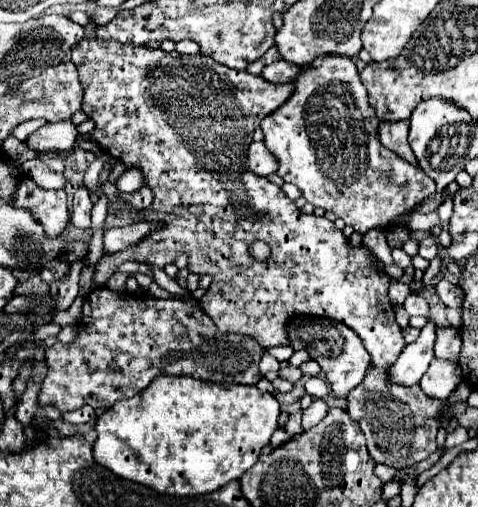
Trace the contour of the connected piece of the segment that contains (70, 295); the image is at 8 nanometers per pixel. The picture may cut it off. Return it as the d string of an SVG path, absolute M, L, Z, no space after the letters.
M81 262L71 264L69 276L59 282L59 296L57 296L57 310L55 312L69 310L69 306L77 298L77 292L79 292L79 270L81 270Z

